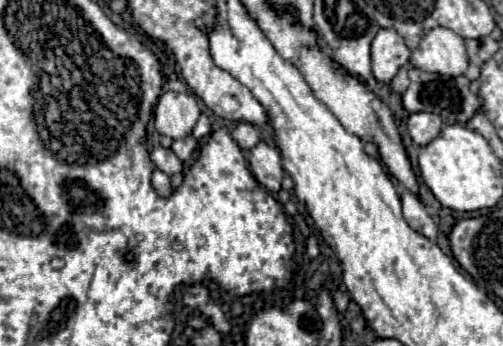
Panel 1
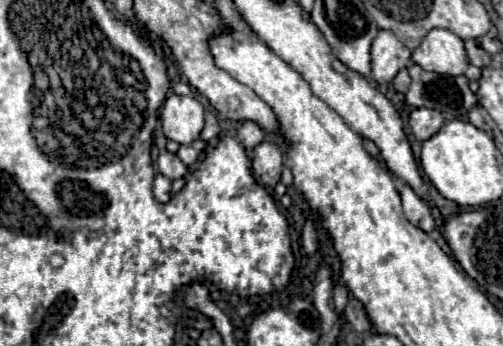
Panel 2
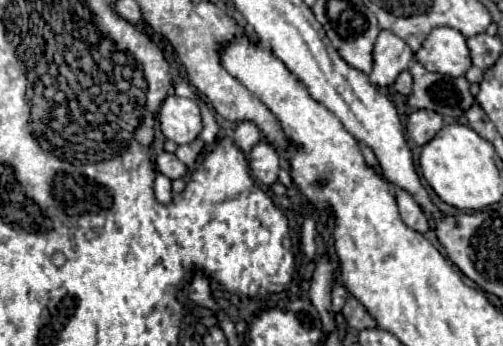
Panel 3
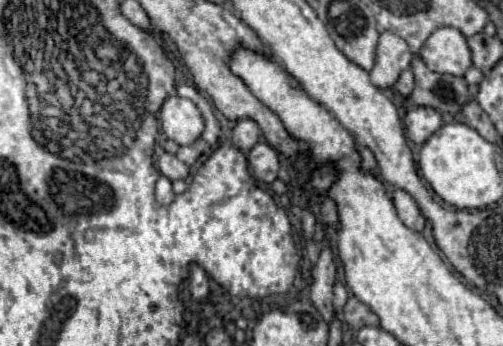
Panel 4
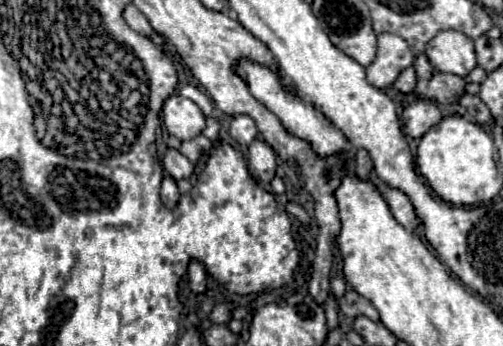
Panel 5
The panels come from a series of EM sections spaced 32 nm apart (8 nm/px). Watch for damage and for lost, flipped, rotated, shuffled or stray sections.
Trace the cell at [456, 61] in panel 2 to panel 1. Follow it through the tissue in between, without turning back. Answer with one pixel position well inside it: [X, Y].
[442, 52]

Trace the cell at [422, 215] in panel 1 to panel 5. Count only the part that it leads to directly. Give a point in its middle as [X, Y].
[399, 204]

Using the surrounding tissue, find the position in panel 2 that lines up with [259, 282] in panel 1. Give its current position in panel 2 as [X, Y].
[256, 280]

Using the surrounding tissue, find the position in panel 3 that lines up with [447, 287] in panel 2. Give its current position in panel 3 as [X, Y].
[446, 285]

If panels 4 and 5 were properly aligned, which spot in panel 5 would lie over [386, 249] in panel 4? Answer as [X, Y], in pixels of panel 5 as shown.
[383, 247]

